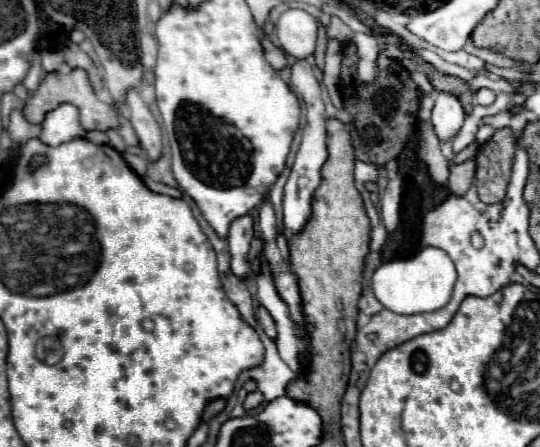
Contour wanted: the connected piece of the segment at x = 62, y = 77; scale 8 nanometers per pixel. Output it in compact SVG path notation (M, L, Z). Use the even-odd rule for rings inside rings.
M72 69L68 73L58 73L58 71L56 73L46 73L42 77L40 87L34 93L30 93L30 97L26 99L22 113L24 113L24 117L30 123L40 123L44 119L44 115L48 111L52 111L60 103L72 103L72 105L78 107L78 111L80 111L80 125L86 131L92 131L92 129L106 131L106 129L118 127L118 111L116 111L116 107L110 105L110 103L104 103L104 101L100 101L96 97L96 91L90 85L88 73L84 69Z

